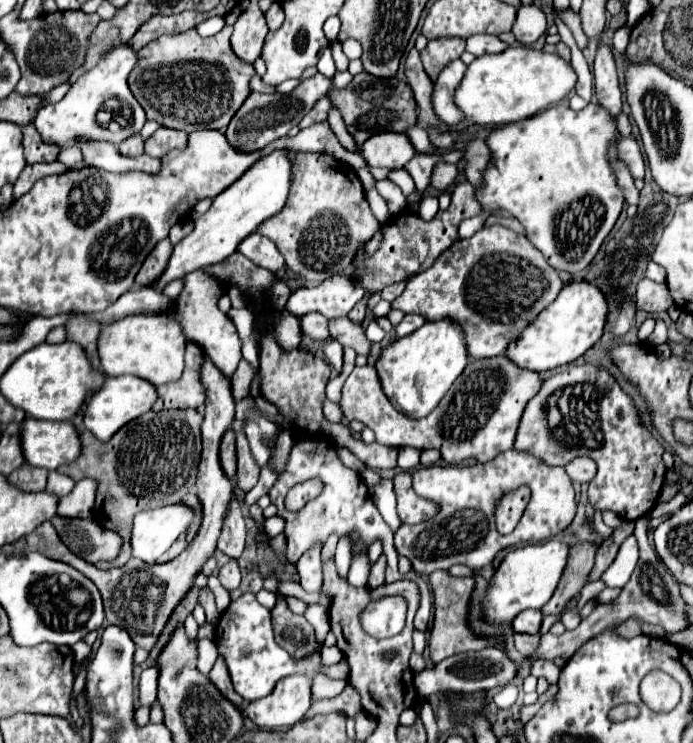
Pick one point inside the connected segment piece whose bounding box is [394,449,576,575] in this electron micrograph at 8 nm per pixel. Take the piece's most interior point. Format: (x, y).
(462, 532)

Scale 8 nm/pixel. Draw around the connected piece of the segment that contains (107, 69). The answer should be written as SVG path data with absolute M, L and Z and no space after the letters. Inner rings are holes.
M120 45L116 49L112 49L94 69L90 69L88 73L84 73L74 85L72 89L64 95L62 101L58 103L52 103L52 105L46 105L44 109L38 111L38 117L34 121L38 133L42 135L42 139L46 139L46 143L52 143L56 147L66 147L70 143L76 143L76 141L108 141L108 143L122 143L124 139L128 139L130 135L138 133L142 129L142 125L146 123L146 113L142 111L140 103L134 99L134 95L130 93L128 89L128 75L130 71L134 69L138 61L138 55L136 51L132 51L128 45ZM110 97L116 97L120 101L128 101L130 109L132 109L132 119L128 127L124 127L120 133L110 133L108 129L102 129L98 123L96 123L96 113L98 109L102 107L102 103Z

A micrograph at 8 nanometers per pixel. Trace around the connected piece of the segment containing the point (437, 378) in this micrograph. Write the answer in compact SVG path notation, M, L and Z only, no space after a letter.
M434 321L424 323L414 333L388 343L374 367L380 377L380 385L390 403L404 411L404 415L412 419L426 417L446 395L456 377L464 371L468 363L468 353L464 345L464 337L460 327L450 321Z

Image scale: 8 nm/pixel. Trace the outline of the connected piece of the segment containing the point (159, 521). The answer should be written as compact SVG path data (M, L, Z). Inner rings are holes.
M168 505L162 509L140 511L132 519L132 557L144 563L156 563L156 559L186 533L194 519L194 511L184 505Z

